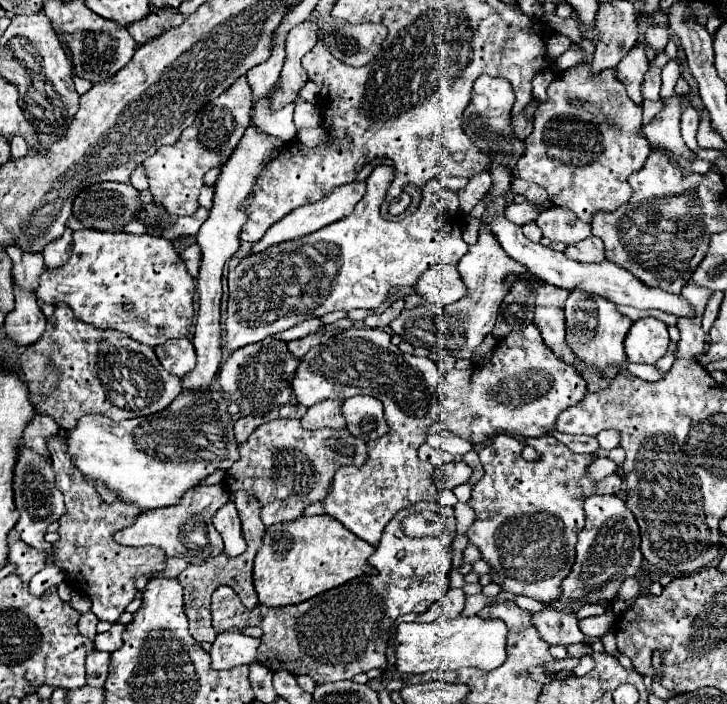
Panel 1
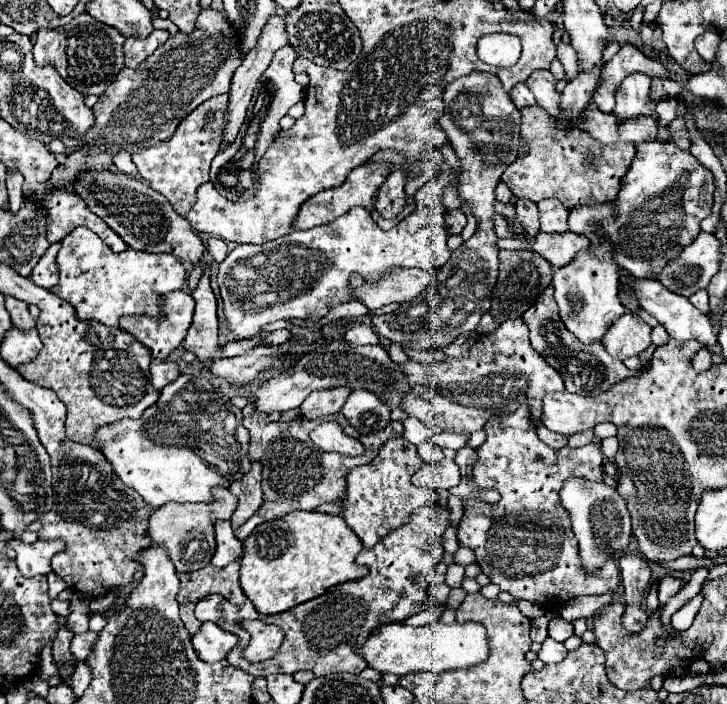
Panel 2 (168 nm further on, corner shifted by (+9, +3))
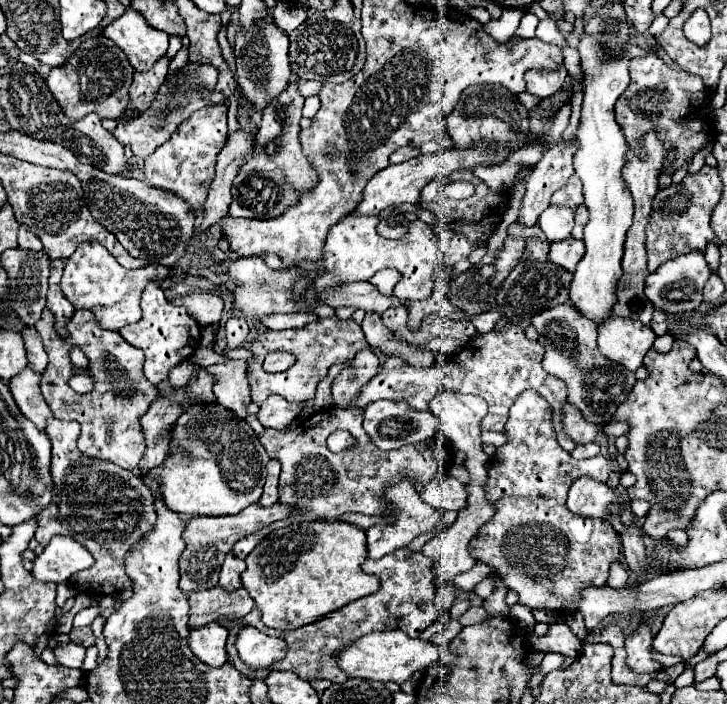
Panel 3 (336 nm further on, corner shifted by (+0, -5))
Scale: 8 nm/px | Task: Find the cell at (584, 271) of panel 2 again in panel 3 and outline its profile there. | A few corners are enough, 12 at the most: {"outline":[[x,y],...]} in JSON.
{"outline":[[582,34],[574,170],[590,220],[570,302],[610,318],[634,214],[614,120],[628,56]]}

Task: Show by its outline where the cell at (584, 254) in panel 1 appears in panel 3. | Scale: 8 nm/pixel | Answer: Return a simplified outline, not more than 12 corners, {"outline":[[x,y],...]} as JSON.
{"outline":[[576,238],[550,244],[548,258],[574,272],[584,242]]}

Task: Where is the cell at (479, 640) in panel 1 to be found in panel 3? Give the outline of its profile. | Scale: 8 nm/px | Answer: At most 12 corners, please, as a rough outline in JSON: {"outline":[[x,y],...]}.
{"outline":[[402,630],[372,632],[336,654],[350,678],[406,682],[456,656]]}

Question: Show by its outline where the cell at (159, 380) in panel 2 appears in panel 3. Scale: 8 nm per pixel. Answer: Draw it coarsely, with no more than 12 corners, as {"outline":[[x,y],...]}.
{"outline":[[160,396],[142,416],[142,478],[162,466],[180,402]]}

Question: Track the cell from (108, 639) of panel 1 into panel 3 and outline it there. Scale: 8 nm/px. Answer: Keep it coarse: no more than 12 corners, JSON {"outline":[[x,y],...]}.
{"outline":[[74,642],[54,648],[56,662],[80,668],[86,648]]}

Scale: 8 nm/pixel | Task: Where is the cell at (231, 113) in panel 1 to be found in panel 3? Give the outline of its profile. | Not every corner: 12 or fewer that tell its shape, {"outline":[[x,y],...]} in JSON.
{"outline":[[226,104],[194,112],[144,160],[146,182],[200,212]]}

